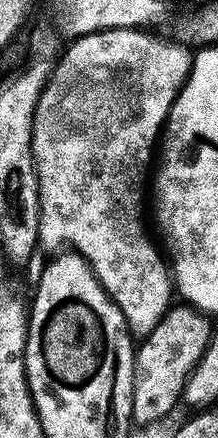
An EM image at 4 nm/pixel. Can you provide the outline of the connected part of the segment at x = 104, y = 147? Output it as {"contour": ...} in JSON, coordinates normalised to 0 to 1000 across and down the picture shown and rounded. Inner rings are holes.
{"contour":[[[468,68],[440,78],[394,78],[339,89],[307,116],[266,130],[252,158],[234,164],[234,178],[216,187],[211,201],[188,210],[179,235],[161,249],[161,272],[151,274],[151,356],[161,358],[161,381],[179,404],[179,482],[188,502],[179,505],[179,562],[193,568],[271,575],[294,566],[321,566],[339,578],[367,580],[390,596],[427,612],[445,639],[482,658],[482,667],[555,703],[555,712],[583,726],[583,744],[601,751],[606,765],[670,767],[670,763],[748,728],[789,696],[794,683],[794,628],[771,600],[729,582],[729,571],[711,564],[702,546],[674,537],[674,516],[656,509],[656,422],[679,422],[683,388],[674,377],[697,377],[702,354],[720,342],[720,326],[739,315],[739,299],[766,276],[766,258],[784,251],[784,240],[803,235],[803,219],[839,199],[858,176],[876,169],[881,116],[853,103],[817,94],[743,96],[729,87],[706,87],[706,75],[628,68]]]}

